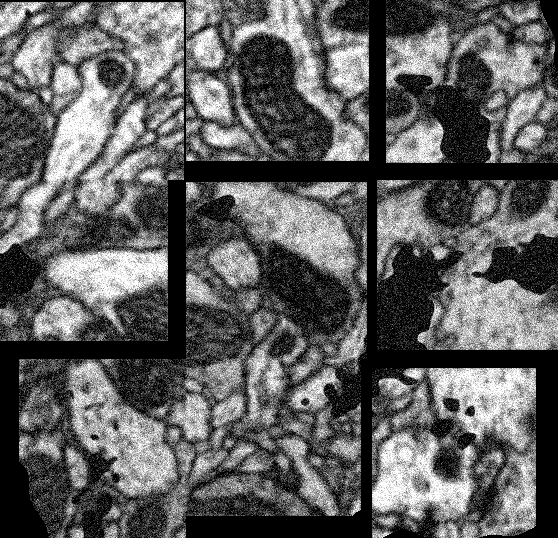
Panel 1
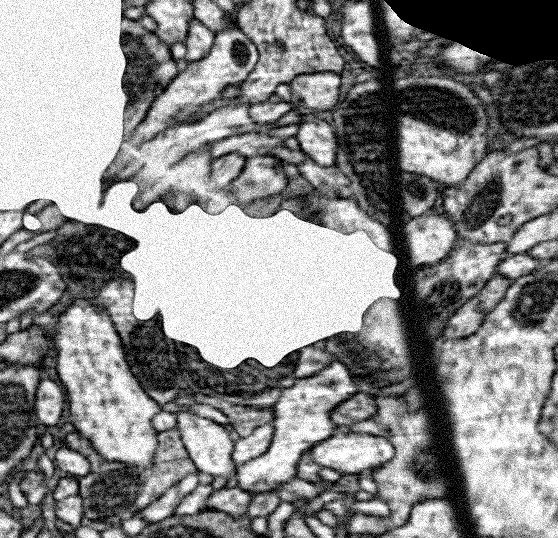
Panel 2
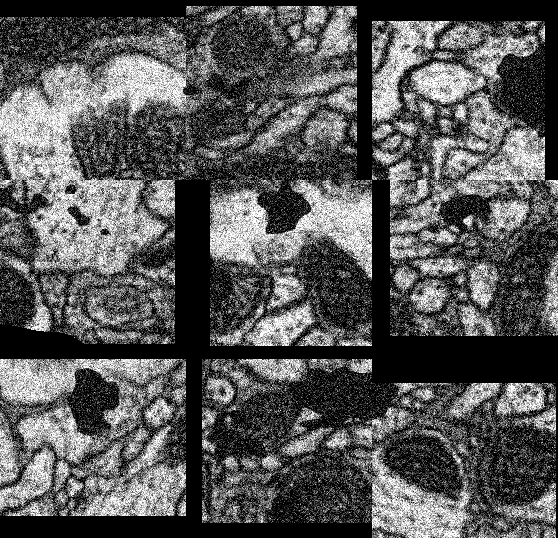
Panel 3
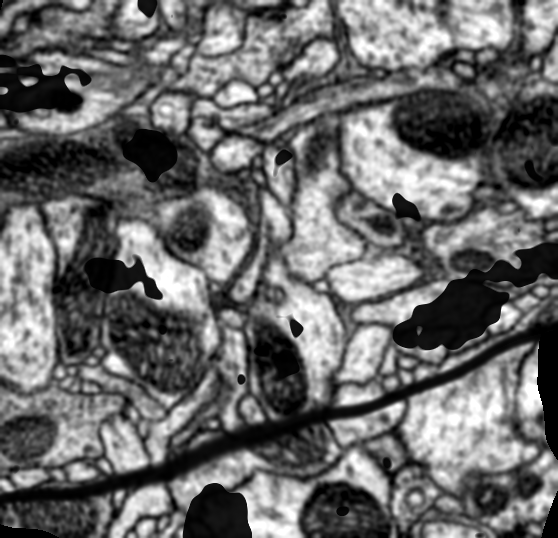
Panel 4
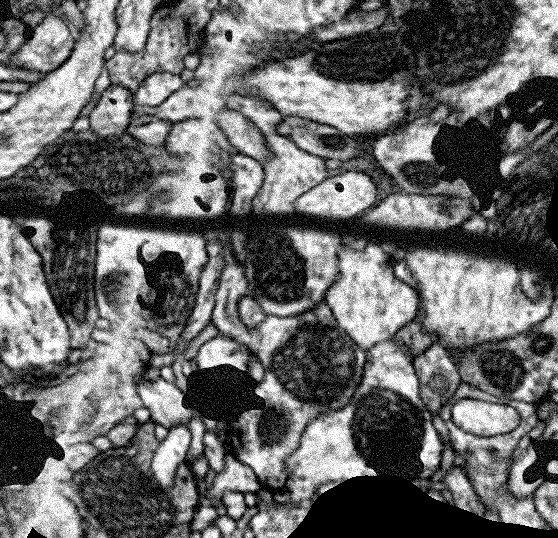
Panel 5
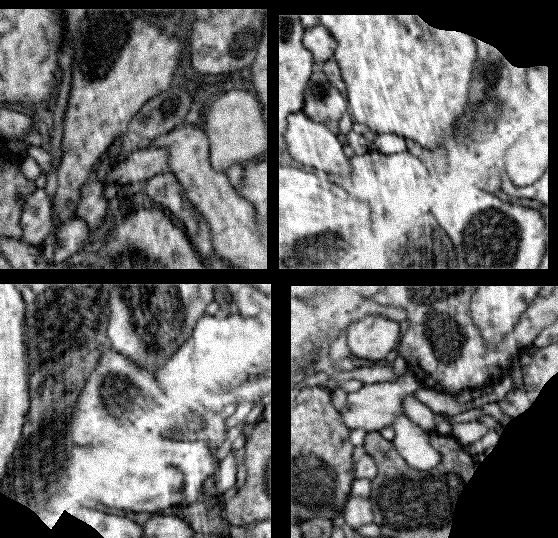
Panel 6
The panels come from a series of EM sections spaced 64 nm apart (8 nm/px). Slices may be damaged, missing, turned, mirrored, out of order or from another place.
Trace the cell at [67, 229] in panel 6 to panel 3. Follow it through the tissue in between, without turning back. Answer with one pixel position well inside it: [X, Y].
[403, 280]

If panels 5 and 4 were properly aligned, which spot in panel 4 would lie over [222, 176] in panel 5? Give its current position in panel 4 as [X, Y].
[252, 217]

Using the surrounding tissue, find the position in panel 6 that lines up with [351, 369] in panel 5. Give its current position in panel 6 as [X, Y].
[436, 237]

